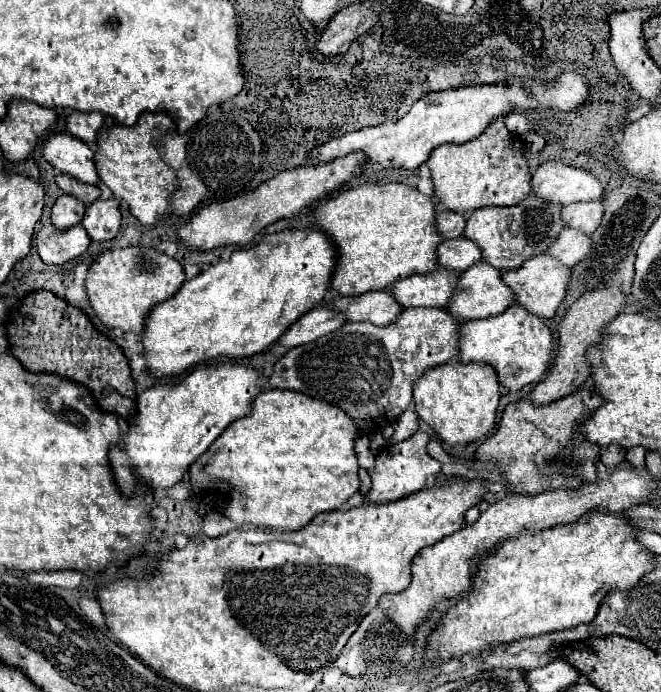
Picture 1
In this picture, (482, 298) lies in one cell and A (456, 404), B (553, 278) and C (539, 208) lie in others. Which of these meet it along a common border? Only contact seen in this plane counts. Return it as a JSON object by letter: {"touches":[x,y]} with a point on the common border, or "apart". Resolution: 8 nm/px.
{"A":"apart","B":{"touches":[507,286]},"C":{"touches":[491,265]}}

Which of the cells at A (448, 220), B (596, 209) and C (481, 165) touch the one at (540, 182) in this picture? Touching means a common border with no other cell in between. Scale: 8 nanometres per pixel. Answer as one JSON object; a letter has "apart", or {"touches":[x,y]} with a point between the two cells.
{"A":"apart","B":{"touches":[581,201]},"C":{"touches":[530,184]}}

